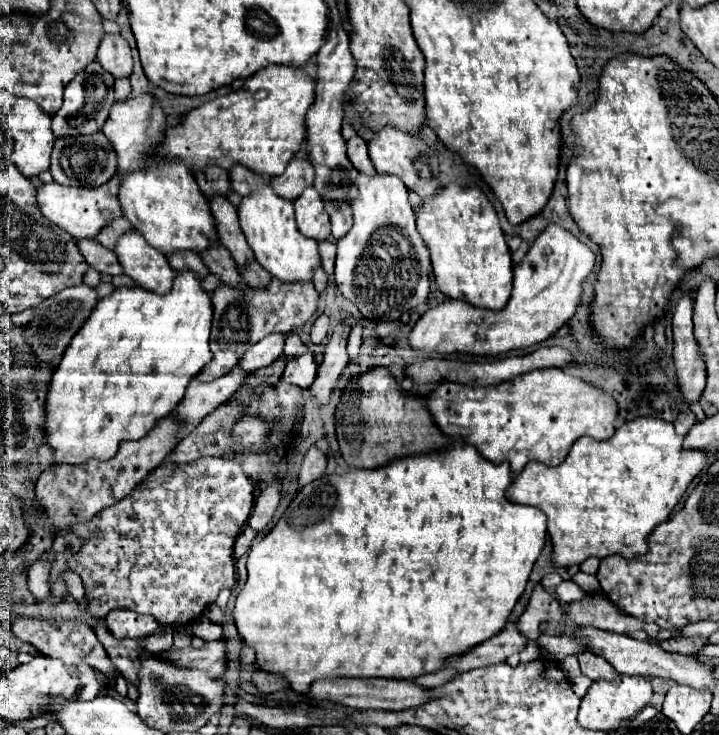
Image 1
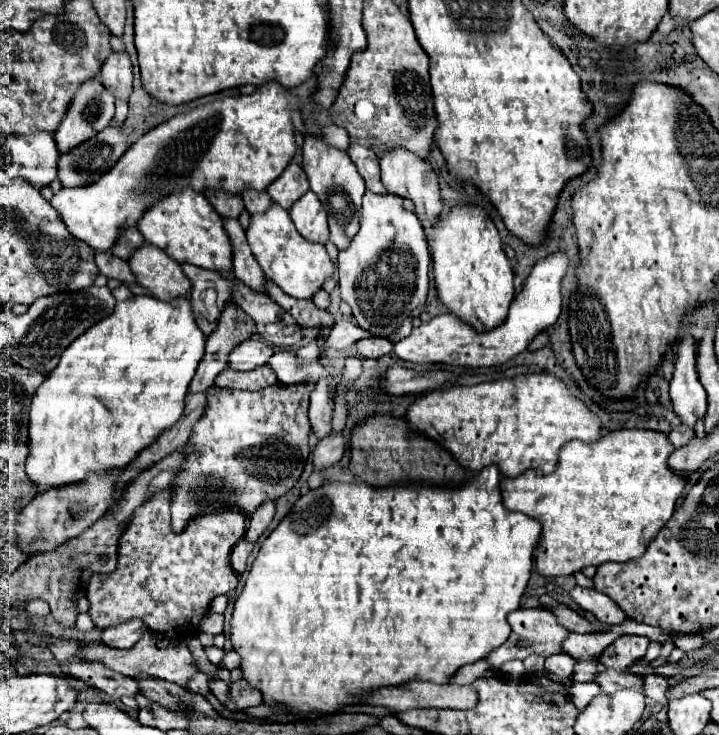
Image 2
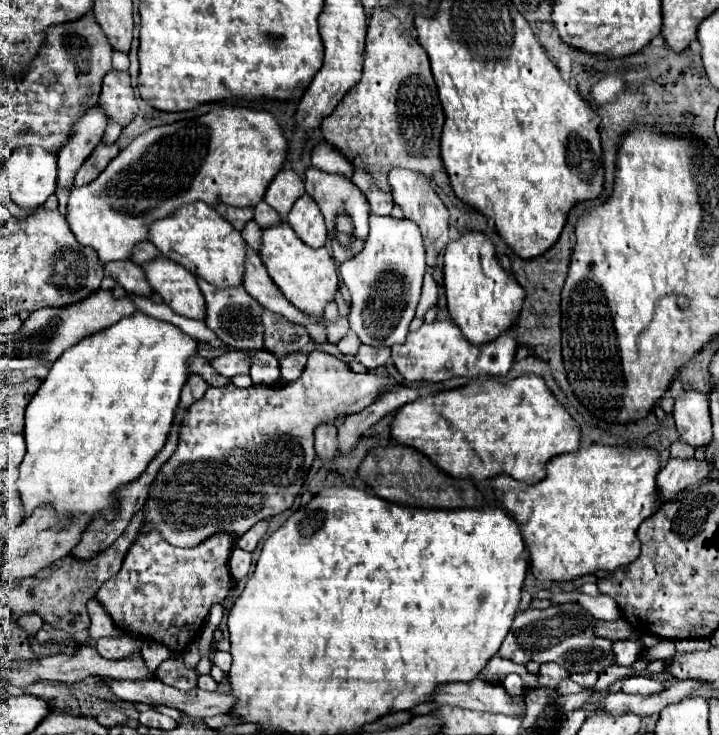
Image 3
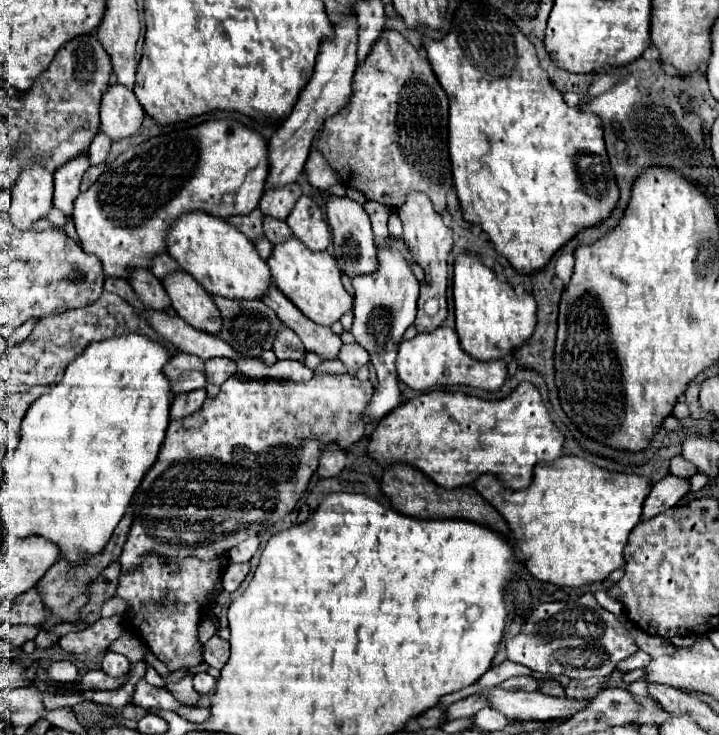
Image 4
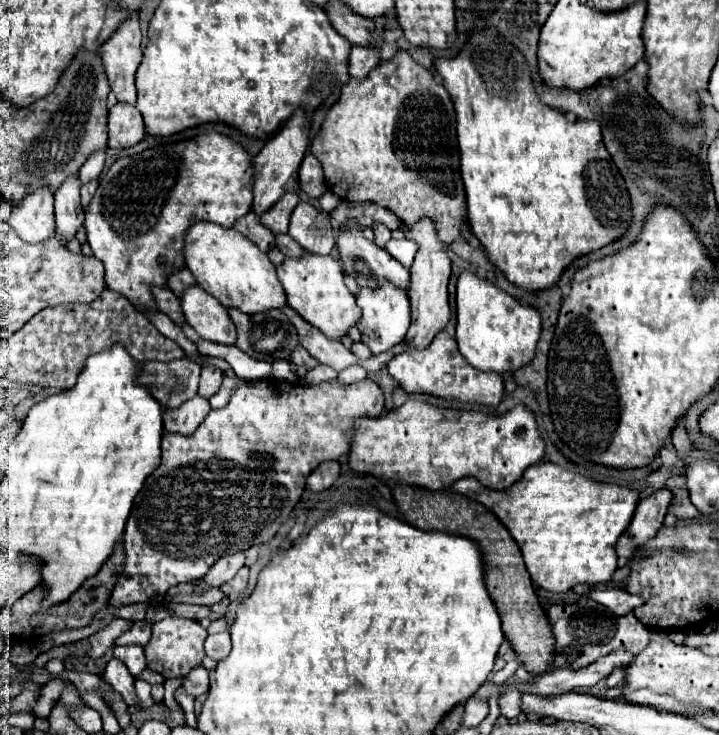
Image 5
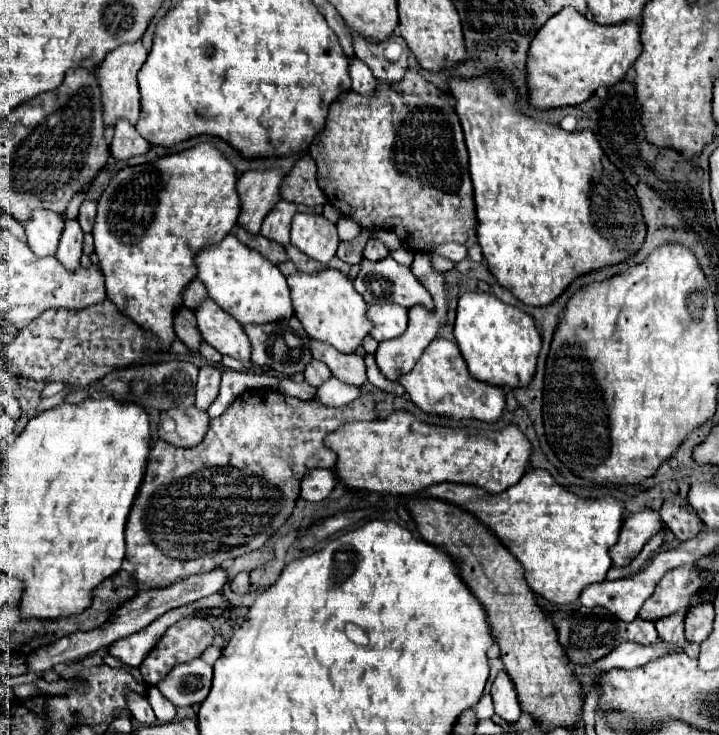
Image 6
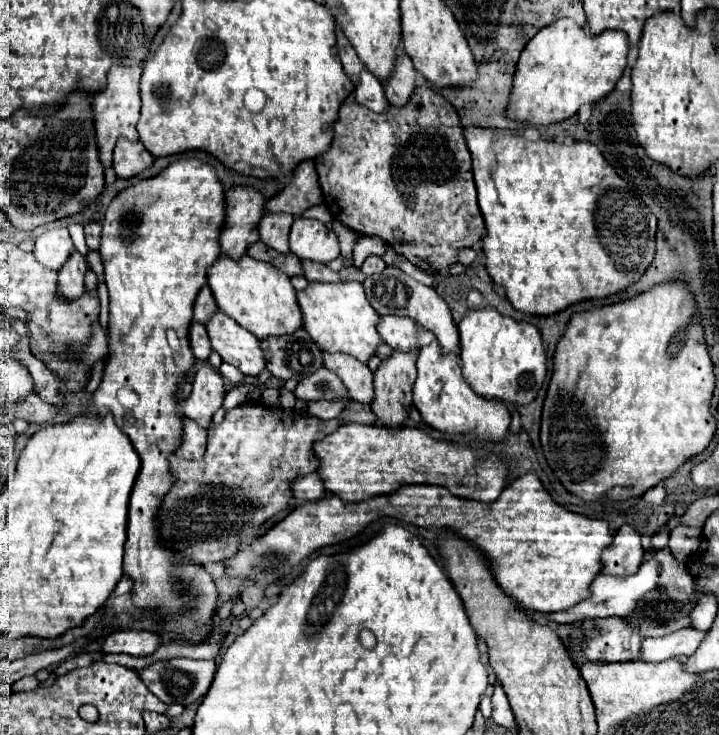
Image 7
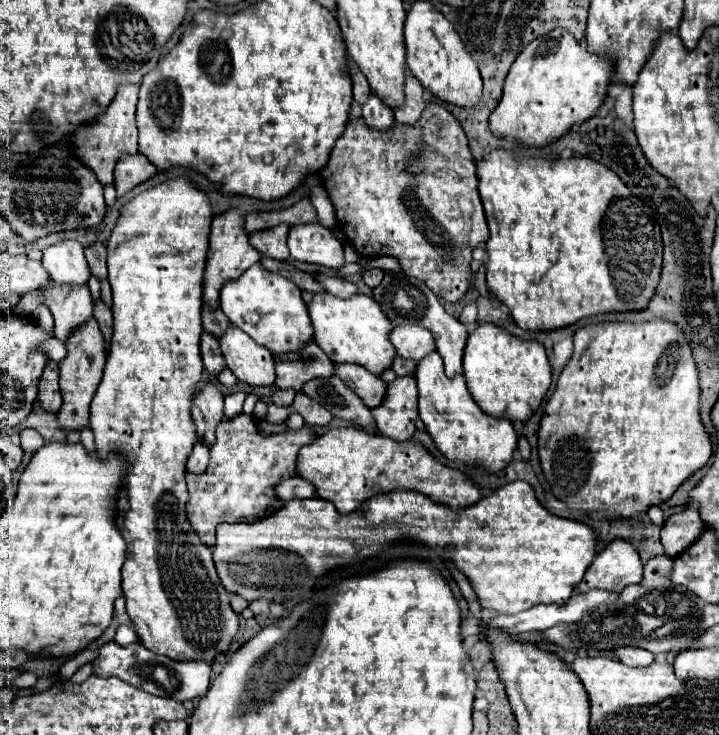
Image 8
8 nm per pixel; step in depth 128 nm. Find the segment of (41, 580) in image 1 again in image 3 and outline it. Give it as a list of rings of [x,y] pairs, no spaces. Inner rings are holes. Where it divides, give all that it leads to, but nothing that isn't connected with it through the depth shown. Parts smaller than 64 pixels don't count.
[[[24,614],[18,618],[18,626],[24,628],[28,634],[36,634],[42,628],[42,624],[44,624],[42,616],[36,616],[36,614]]]

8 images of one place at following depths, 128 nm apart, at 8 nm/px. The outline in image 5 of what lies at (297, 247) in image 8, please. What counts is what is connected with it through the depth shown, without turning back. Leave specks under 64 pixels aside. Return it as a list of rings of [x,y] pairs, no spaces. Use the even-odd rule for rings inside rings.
[[[300,202],[290,218],[288,234],[308,252],[312,254],[330,254],[334,248],[334,232],[330,226],[330,218],[316,210],[308,202]]]

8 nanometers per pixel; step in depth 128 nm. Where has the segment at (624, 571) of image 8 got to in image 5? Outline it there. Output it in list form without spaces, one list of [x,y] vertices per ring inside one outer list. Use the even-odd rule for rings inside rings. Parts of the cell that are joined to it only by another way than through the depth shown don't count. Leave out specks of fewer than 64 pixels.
[[[660,488],[652,496],[642,498],[638,502],[632,524],[620,536],[620,542],[618,542],[618,552],[616,552],[618,554],[618,566],[626,566],[628,558],[632,556],[632,550],[640,542],[646,542],[646,538],[652,538],[652,534],[656,534],[656,530],[664,522],[664,516],[668,512],[672,498],[674,496],[668,488]]]

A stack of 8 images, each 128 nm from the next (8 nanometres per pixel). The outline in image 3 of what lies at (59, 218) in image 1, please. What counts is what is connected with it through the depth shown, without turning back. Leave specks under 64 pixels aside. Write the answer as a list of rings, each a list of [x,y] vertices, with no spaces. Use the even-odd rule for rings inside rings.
[[[220,106],[204,116],[198,116],[198,128],[196,120],[182,120],[150,128],[148,132],[134,138],[130,146],[126,146],[94,182],[70,190],[66,222],[70,224],[76,240],[82,246],[92,246],[104,264],[112,260],[124,260],[130,258],[136,242],[148,238],[148,226],[154,220],[172,214],[182,204],[196,200],[202,200],[208,206],[218,202],[230,206],[258,204],[268,184],[282,170],[286,156],[288,138],[284,136],[284,130],[272,112],[250,106]]]

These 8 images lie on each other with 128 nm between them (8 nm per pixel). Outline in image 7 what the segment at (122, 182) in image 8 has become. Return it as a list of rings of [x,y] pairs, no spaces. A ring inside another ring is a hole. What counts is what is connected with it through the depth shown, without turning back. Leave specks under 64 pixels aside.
[[[118,138],[114,148],[114,172],[120,178],[130,178],[140,174],[154,162],[154,156],[144,148],[144,144],[132,142],[128,138]]]

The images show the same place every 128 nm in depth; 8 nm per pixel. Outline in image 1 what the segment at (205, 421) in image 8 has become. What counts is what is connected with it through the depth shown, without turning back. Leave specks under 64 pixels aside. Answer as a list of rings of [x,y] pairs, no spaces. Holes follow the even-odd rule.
[[[280,332],[268,334],[260,342],[256,342],[256,346],[250,346],[248,354],[244,354],[244,358],[240,360],[240,366],[244,366],[244,370],[248,372],[270,366],[276,358],[282,356],[284,342],[286,342],[286,334]]]

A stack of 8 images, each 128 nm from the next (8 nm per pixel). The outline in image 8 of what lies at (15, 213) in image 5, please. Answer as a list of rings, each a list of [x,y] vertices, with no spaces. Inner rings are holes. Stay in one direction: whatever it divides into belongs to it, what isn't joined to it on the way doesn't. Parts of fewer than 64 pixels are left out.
[[[62,240],[42,250],[42,264],[54,282],[86,284],[90,276],[84,248],[76,240]]]

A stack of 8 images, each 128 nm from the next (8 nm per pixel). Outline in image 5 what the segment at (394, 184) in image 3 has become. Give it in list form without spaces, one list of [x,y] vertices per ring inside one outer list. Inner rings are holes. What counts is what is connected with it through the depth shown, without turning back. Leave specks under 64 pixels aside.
[[[420,218],[414,224],[402,224],[402,232],[408,240],[418,244],[418,252],[412,264],[410,278],[410,304],[412,304],[412,324],[406,334],[406,340],[414,348],[424,348],[432,342],[432,338],[448,324],[450,306],[448,306],[448,278],[450,278],[450,254],[448,244],[438,238],[436,226],[432,218]]]

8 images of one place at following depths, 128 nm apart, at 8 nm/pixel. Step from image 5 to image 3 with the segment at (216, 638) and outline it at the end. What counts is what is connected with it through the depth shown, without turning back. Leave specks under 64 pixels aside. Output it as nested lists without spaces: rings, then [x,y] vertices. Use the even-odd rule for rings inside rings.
[[[214,652],[212,654],[212,662],[222,670],[222,672],[228,672],[230,670],[230,664],[232,664],[232,654],[230,652]]]

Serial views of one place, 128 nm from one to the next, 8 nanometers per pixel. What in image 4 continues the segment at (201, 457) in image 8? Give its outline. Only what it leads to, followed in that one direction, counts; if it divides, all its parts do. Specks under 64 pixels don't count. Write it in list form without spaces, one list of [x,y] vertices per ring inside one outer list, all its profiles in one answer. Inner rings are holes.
[[[204,388],[174,396],[174,402],[172,402],[172,408],[170,408],[170,418],[178,420],[178,418],[184,418],[184,416],[200,410],[204,398],[206,398],[206,390]]]

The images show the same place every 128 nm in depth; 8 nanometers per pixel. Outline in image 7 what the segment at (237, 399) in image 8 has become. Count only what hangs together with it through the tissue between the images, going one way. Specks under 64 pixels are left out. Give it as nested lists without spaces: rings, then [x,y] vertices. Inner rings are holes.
[[[226,362],[220,366],[220,374],[222,374],[224,378],[228,378],[230,382],[234,382],[234,384],[240,384],[242,378],[244,378],[244,374],[242,374],[236,366],[230,366],[230,364],[226,364]]]

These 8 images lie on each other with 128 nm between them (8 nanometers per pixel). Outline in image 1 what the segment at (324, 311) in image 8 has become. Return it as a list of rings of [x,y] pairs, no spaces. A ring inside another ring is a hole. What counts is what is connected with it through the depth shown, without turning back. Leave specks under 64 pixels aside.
[[[268,184],[242,198],[238,206],[238,218],[242,232],[256,256],[256,260],[282,282],[312,280],[312,272],[320,266],[318,242],[300,234],[294,222],[294,202],[278,196]]]

